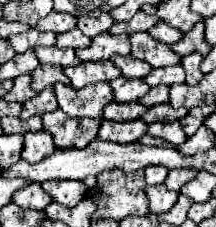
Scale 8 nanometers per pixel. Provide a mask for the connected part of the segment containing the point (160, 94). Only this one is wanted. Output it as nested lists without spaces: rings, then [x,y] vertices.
[[[159,85],[147,91],[147,95],[143,95],[139,99],[139,103],[143,103],[145,107],[153,107],[159,103],[169,103],[169,87],[167,85]]]

